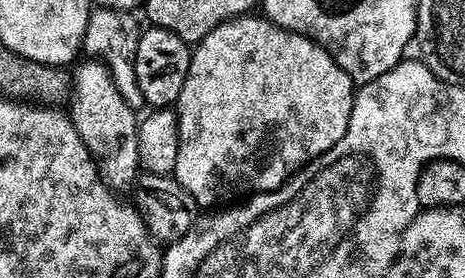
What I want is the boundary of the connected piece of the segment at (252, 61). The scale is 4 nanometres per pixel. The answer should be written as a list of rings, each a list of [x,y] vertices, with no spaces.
[[[242,16],[231,18],[228,22],[220,22],[214,30],[207,32],[207,36],[203,36],[201,42],[192,47],[187,68],[187,80],[183,80],[183,92],[179,92],[175,103],[177,127],[179,128],[179,156],[175,160],[172,177],[177,179],[177,183],[197,201],[198,207],[201,208],[205,208],[205,206],[217,208],[222,204],[233,204],[238,200],[248,199],[254,194],[268,194],[270,190],[279,189],[298,170],[310,165],[335,144],[339,144],[339,140],[343,140],[343,136],[347,132],[347,124],[351,120],[355,83],[351,80],[351,76],[347,76],[347,72],[343,72],[343,68],[339,68],[339,64],[335,64],[332,56],[322,46],[318,46],[317,43],[301,34],[285,30],[264,16],[253,17]]]

